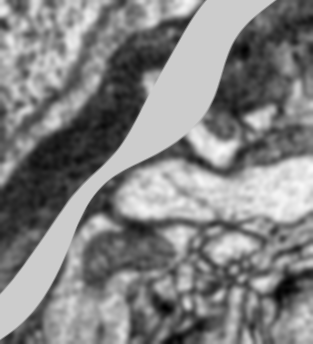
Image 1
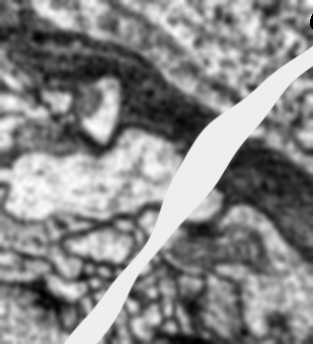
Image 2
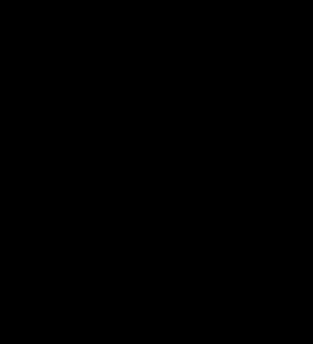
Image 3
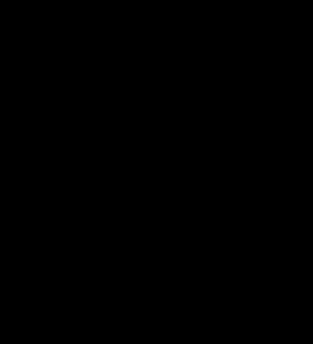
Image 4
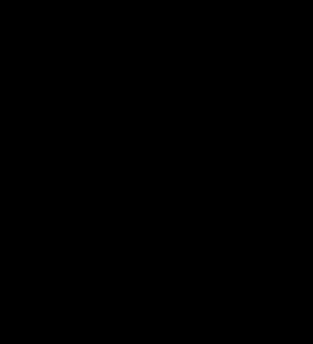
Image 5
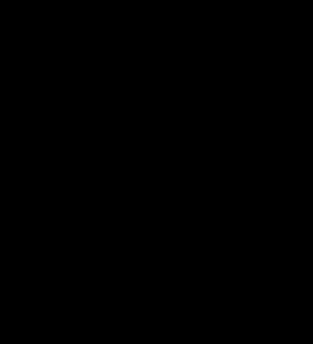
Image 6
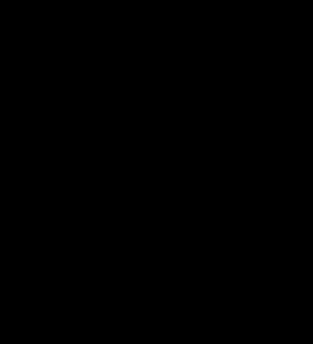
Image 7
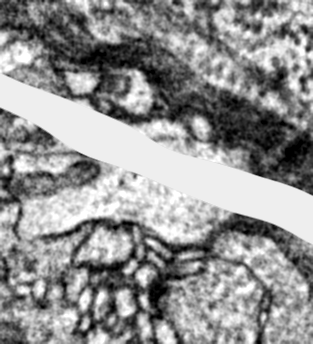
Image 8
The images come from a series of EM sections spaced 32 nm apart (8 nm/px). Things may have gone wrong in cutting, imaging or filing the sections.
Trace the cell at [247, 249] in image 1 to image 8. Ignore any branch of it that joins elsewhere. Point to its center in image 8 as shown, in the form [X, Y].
[105, 246]

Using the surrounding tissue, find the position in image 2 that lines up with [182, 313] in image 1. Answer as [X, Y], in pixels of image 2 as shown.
[176, 315]

